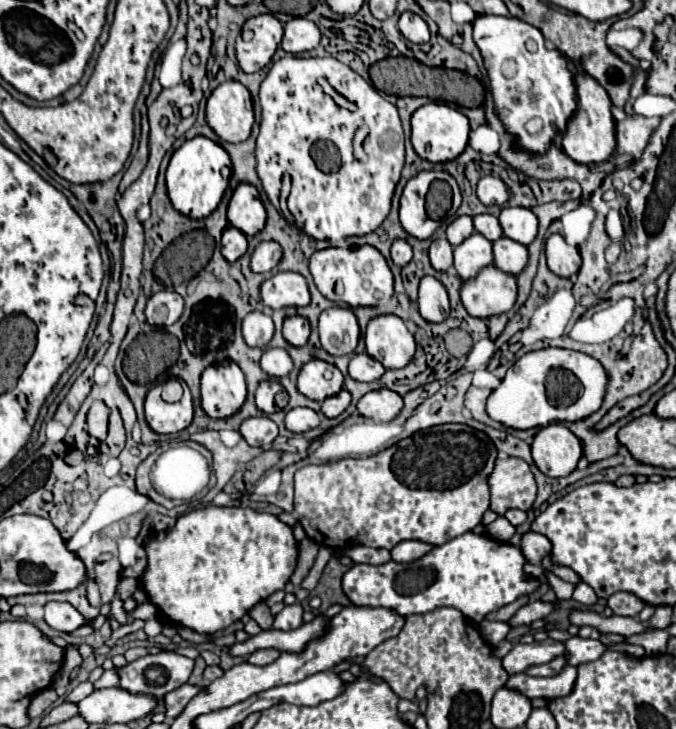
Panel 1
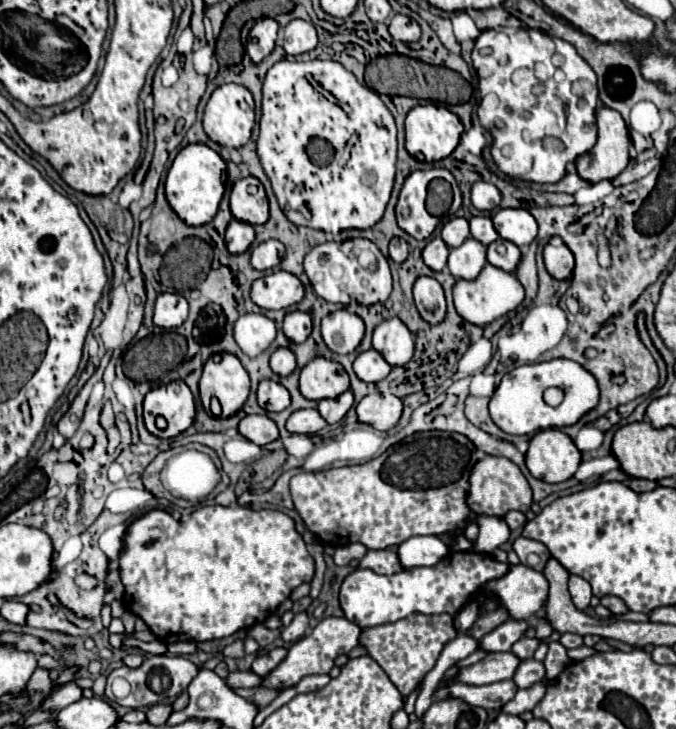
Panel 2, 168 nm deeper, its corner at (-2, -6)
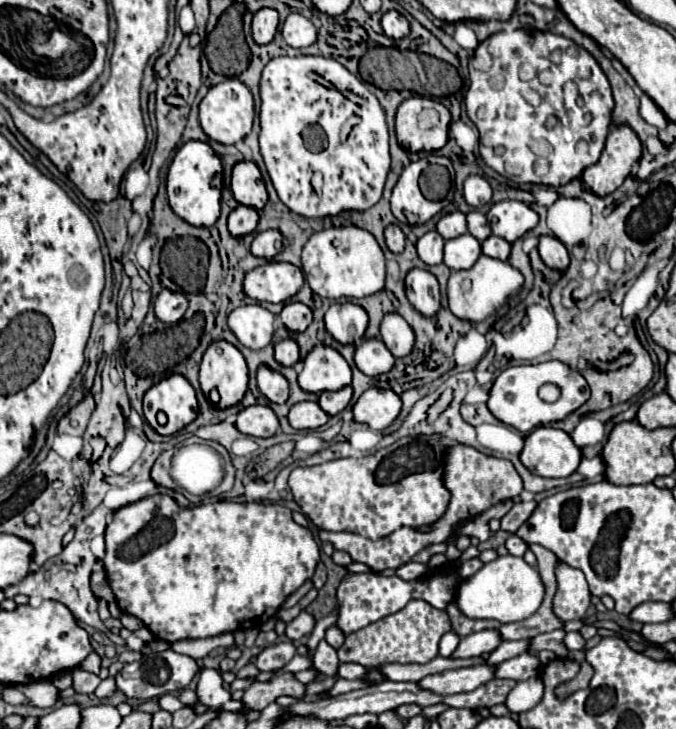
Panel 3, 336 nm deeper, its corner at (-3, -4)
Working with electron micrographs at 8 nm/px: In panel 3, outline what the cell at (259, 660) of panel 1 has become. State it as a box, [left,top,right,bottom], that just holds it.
[255,642,297,672]

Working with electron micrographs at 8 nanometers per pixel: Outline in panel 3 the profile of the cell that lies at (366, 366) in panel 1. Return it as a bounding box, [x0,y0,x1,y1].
[355,338,395,376]

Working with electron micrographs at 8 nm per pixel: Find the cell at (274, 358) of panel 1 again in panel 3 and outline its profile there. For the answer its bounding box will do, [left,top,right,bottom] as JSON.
[275,338,299,366]

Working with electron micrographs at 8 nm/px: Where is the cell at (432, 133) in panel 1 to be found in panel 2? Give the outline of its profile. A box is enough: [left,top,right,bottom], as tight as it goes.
[406,104,464,162]

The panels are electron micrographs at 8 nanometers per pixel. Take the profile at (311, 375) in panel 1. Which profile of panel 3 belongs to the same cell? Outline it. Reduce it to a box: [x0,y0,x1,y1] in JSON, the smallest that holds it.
[299,344,351,394]

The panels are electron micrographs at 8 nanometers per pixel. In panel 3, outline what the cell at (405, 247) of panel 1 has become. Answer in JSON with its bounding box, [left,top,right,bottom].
[385,224,405,254]

